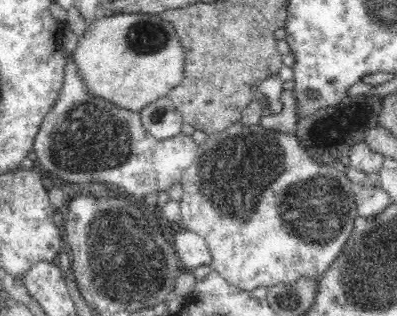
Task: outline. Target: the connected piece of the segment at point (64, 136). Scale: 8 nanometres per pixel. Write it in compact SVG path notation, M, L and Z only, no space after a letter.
M69 53L68 66L65 69L65 82L59 96L49 113L45 116L36 140L32 144L36 154L35 163L39 170L49 172L67 183L85 186L86 182L100 183L104 186L115 184L123 196L147 196L166 193L173 185L179 184L185 168L197 158L197 143L183 133L173 138L157 139L142 124L139 112L121 109L101 97L87 94L83 81L74 65L74 54Z

